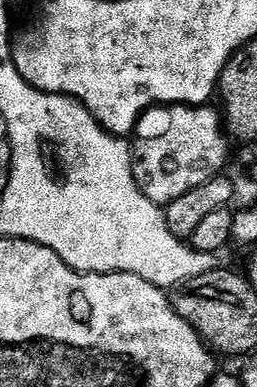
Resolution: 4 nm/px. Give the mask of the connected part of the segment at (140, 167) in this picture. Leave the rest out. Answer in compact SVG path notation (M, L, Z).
M155 105L142 114L132 139L132 150L136 185L144 197L165 205L227 170L232 143L224 130L221 114L212 108L210 105Z

